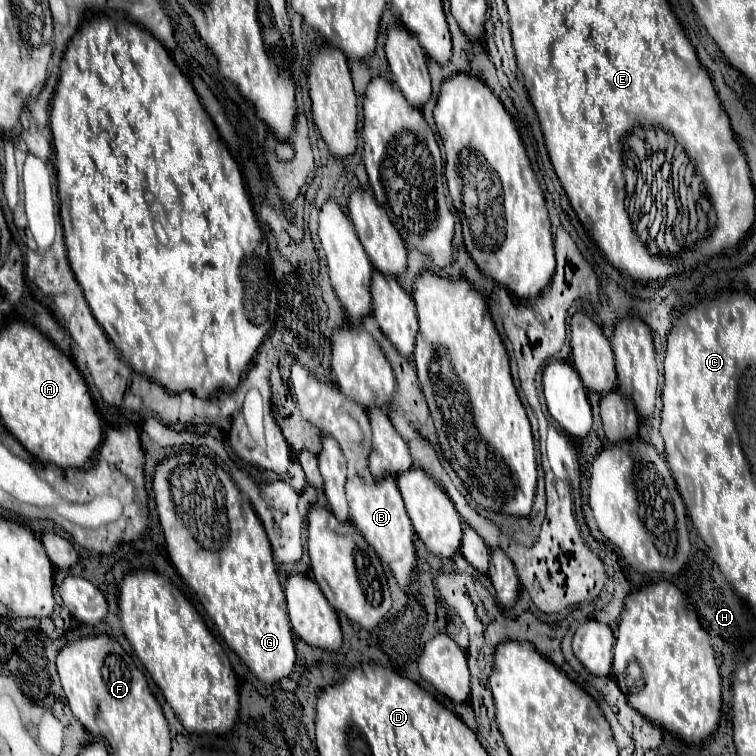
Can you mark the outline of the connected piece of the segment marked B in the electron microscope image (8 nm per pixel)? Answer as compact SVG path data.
M360 477L346 481L346 497L350 505L350 521L356 531L368 541L368 545L382 559L384 567L394 575L400 589L408 589L412 581L412 571L416 565L416 549L414 549L414 529L410 525L410 517L402 503L398 485L394 477L386 477L374 483L364 483Z

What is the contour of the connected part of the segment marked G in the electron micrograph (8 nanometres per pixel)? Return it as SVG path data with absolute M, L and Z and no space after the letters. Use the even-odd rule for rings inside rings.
M180 453L162 461L154 471L154 497L158 505L160 525L166 537L168 555L196 597L212 617L216 629L228 647L246 663L246 667L266 685L290 677L296 651L294 637L286 613L286 597L274 567L270 541L256 517L254 509L244 501L242 493L232 485L228 473L210 457L196 453Z

